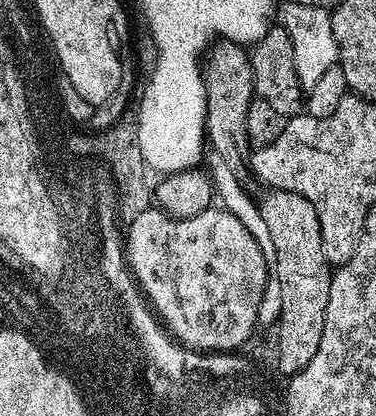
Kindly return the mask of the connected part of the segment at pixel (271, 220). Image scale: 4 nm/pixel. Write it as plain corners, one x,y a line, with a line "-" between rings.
279,188
263,191
262,198
257,201
259,214
263,216
265,225
275,246
275,258
272,261
272,272
278,275
278,368
286,378
296,375
320,350
320,338
324,334
324,314
328,314
328,290
332,266
324,254
324,242
320,234
320,218
316,214
316,206
295,192
285,192

